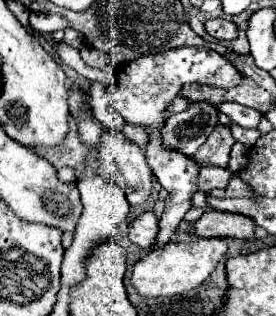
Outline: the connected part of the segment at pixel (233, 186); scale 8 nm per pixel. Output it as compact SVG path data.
M234 173L228 181L228 187L226 189L212 189L208 193L210 197L218 197L218 199L226 199L226 197L244 197L244 195L252 195L252 189L248 183L244 183L240 179L238 173Z

